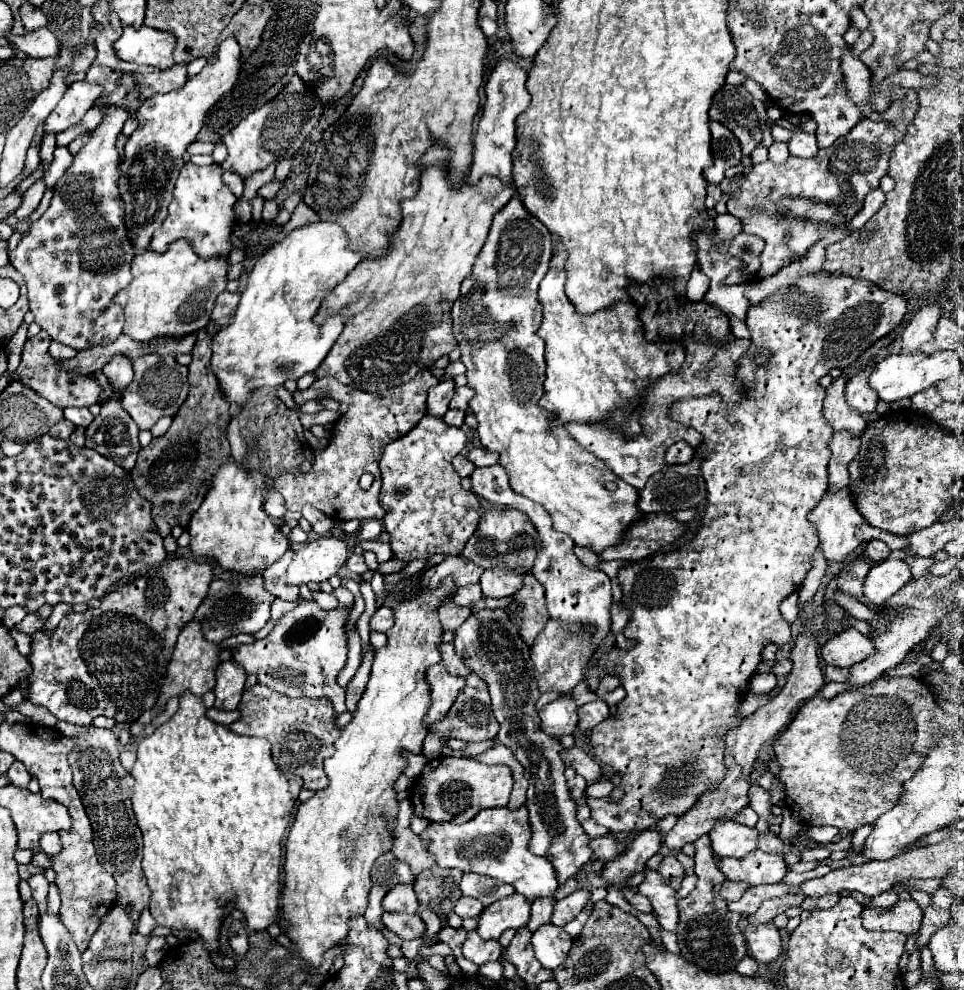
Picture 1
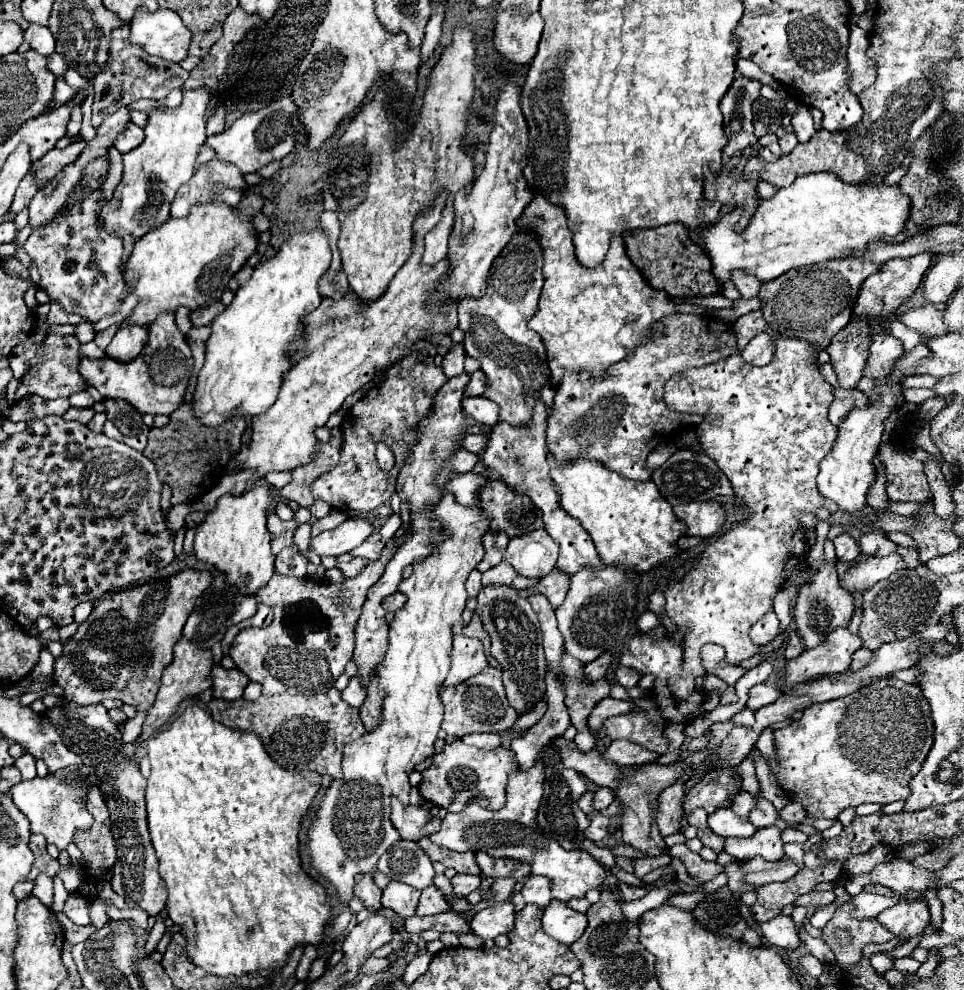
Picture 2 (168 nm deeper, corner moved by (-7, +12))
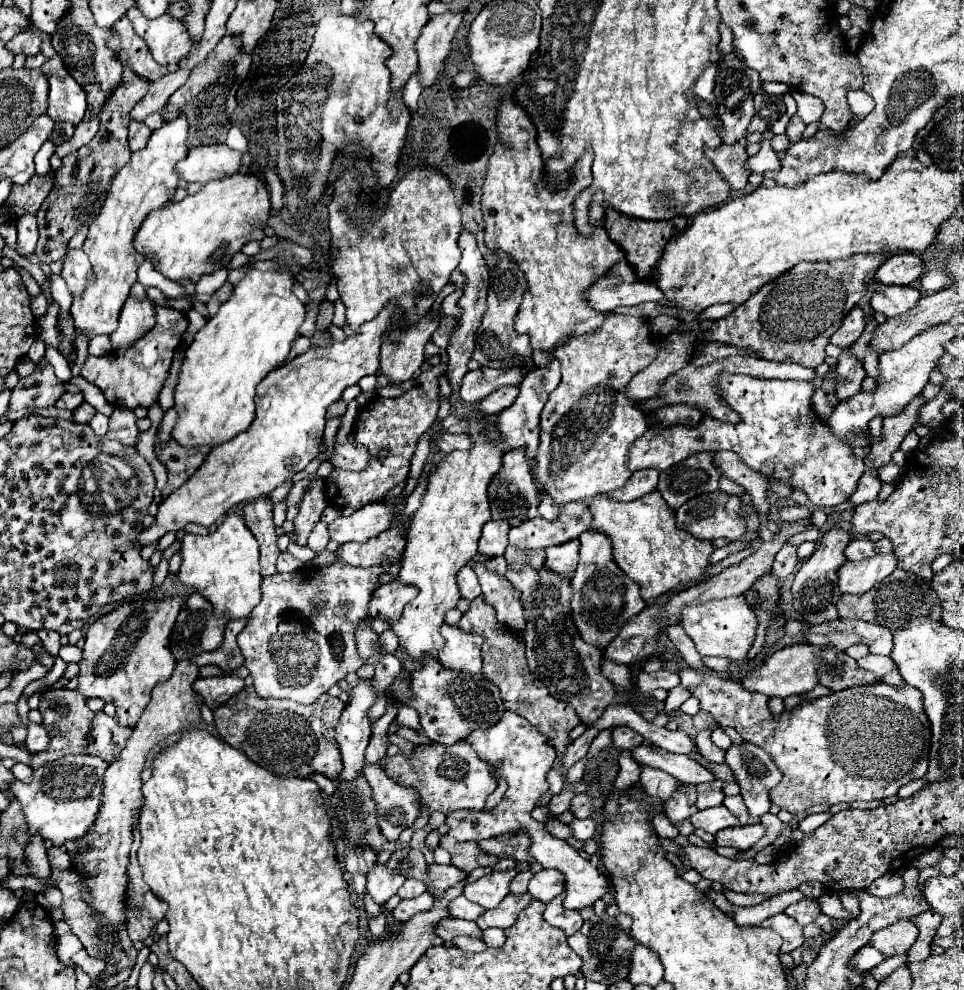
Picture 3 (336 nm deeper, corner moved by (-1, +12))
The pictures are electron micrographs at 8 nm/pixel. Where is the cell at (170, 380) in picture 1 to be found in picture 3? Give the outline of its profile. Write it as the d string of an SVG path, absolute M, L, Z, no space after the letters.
M158 308L156 326L150 332L146 332L130 348L120 348L100 358L90 356L82 368L82 378L98 386L102 394L106 396L106 400L114 406L130 408L130 410L138 406L148 408L154 400L158 400L162 382L168 378L174 348L180 344L180 338L186 332L186 328L188 328L188 318L184 312L170 310L170 308Z

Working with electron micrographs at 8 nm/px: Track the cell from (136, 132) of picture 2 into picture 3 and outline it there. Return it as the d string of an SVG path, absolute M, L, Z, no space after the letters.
M138 120L130 122L130 134L128 134L128 142L130 142L130 150L136 152L140 148L144 148L144 144L148 142L148 136L152 134L152 130Z

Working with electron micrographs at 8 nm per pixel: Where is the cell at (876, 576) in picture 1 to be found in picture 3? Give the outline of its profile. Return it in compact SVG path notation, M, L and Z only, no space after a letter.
M872 556L860 562L846 562L838 570L838 586L842 594L860 596L870 592L878 582L882 582L888 574L896 570L896 556Z

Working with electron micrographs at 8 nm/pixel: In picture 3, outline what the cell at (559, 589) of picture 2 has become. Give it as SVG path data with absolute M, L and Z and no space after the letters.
M570 540L568 544L558 544L552 548L546 548L546 566L562 576L572 578L574 570L576 570L576 560L580 550L580 542L578 540Z

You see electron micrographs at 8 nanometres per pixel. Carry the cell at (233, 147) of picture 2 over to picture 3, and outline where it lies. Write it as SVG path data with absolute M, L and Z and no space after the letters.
M226 144L198 146L188 152L188 156L176 164L176 174L186 182L206 184L210 180L234 174L242 166L242 154L230 150Z

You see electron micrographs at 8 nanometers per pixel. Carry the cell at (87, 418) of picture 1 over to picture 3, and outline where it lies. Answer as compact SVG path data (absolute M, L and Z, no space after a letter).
M64 392L64 396L60 396L60 400L54 404L58 410L62 408L68 408L68 410L76 410L80 404L84 402L84 396L82 392L76 392L76 394L70 394L70 392Z

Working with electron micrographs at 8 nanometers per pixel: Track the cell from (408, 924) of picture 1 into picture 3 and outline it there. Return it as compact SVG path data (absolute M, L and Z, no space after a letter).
M446 918L438 924L438 936L442 940L454 940L456 936L472 936L482 938L482 930L476 922L470 920L458 920L458 918Z

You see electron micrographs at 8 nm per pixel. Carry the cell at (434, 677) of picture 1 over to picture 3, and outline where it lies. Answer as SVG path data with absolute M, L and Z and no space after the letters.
M448 626L440 628L440 634L444 638L444 648L440 650L438 660L452 670L462 670L476 674L482 668L482 656L480 656L480 646L482 646L482 636L466 632L458 626Z

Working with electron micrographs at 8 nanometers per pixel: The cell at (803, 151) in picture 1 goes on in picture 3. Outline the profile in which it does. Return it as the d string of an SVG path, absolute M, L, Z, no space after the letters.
M792 116L790 122L788 122L788 126L786 126L786 136L788 136L788 140L790 140L792 144L798 142L798 140L802 138L804 128L806 128L806 124L800 120L800 116Z

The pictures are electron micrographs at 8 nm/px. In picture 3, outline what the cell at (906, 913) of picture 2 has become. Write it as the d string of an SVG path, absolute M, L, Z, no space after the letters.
M898 920L896 924L890 924L874 932L870 946L874 946L886 958L890 958L890 956L908 952L916 938L918 938L918 928L910 920Z

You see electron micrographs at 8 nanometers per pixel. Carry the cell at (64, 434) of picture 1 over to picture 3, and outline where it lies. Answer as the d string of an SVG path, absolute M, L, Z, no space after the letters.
M88 402L80 404L80 408L74 410L74 422L80 422L80 424L88 424L92 420L92 416L96 414L94 406L90 406Z

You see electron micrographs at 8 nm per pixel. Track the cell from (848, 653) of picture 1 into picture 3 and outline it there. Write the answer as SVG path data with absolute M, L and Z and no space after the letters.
M792 644L792 646L786 646L782 650L776 650L760 666L756 666L752 672L748 672L740 680L740 684L748 692L760 692L760 694L766 694L766 696L780 696L780 698L786 698L790 694L810 692L818 684L818 662L820 662L822 648L824 646Z

